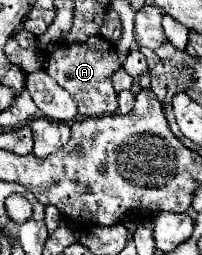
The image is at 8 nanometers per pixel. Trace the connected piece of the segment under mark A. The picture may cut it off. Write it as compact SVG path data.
M101 35L89 37L85 43L75 45L59 45L53 53L47 55L45 71L63 87L69 91L69 95L77 103L77 113L83 117L99 117L99 115L111 115L117 111L117 99L115 89L111 83L111 73L115 73L121 67L117 51L109 41L105 41Z

